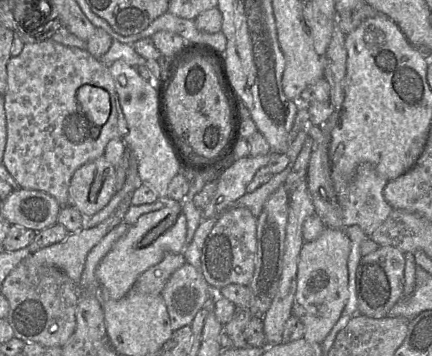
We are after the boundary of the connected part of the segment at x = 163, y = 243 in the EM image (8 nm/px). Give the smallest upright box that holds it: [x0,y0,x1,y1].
[96,203,186,299]

